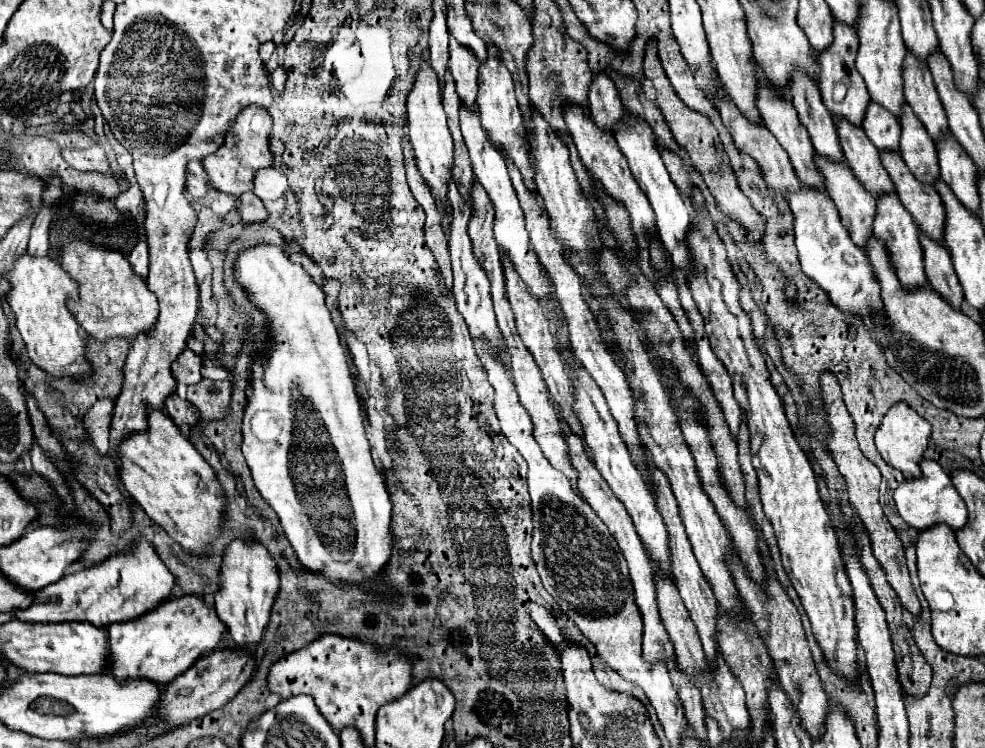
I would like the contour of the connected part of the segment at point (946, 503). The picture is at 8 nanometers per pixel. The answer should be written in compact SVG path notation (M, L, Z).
M922 460L920 462L922 476L916 480L908 480L900 484L894 492L894 502L898 514L904 518L906 524L910 524L916 530L926 530L936 524L948 524L952 530L960 530L966 524L966 504L962 496L956 492L950 474L934 460Z

